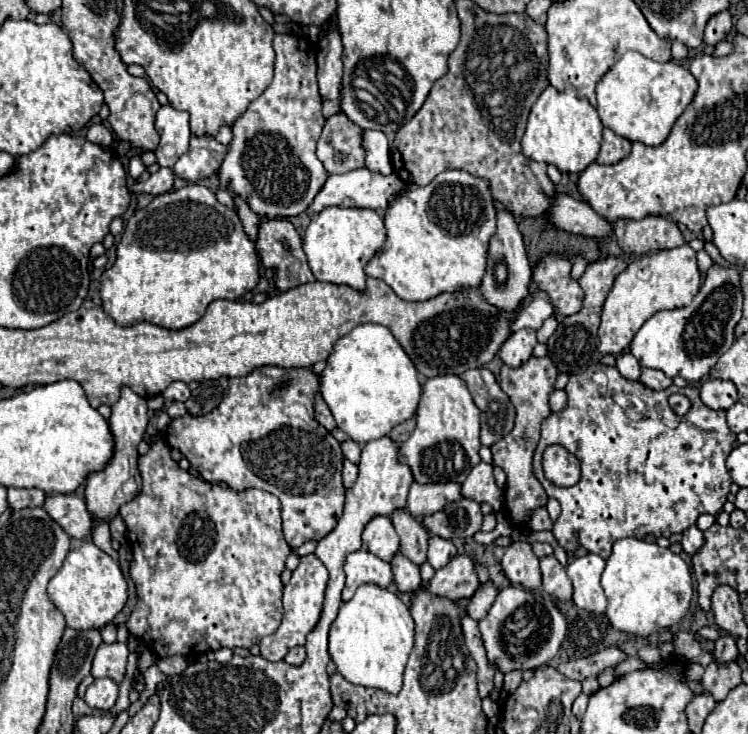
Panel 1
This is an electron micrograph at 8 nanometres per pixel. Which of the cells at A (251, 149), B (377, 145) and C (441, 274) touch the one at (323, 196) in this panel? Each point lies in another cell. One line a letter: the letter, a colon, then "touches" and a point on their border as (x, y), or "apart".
A: touches (317, 193)
B: touches (377, 172)
C: touches (395, 198)

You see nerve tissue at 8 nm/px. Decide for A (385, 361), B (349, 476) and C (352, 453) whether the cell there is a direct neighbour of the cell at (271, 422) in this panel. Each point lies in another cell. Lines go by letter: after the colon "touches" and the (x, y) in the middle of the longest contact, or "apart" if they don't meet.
A: touches (318, 383)
B: touches (341, 474)
C: touches (341, 451)

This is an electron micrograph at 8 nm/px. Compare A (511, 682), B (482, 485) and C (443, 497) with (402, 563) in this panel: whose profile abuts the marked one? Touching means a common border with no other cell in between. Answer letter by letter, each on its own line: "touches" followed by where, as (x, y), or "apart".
A: apart
B: apart
C: apart

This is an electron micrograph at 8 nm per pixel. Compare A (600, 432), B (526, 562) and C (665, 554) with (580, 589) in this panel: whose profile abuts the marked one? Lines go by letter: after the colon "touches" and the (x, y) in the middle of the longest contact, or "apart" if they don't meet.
A: touches (597, 555)
B: apart
C: touches (602, 587)

